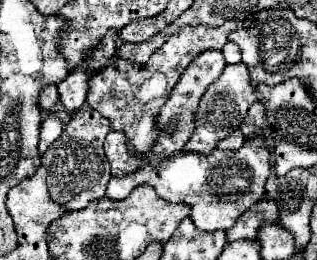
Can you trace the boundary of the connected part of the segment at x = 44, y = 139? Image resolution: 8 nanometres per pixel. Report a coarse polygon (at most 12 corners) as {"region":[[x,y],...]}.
{"region":[[47,115],[41,123],[39,153],[61,135],[63,123],[57,115]]}

